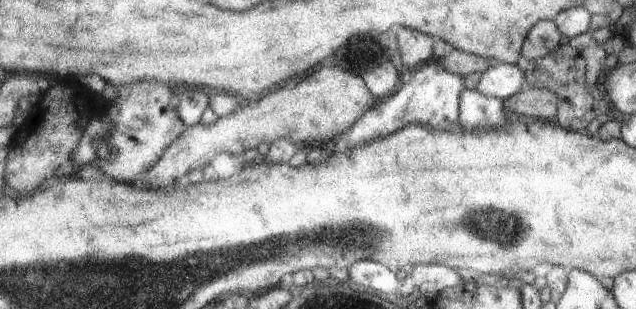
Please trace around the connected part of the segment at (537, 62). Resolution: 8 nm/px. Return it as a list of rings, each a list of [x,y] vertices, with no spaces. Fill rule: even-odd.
[[[558,44],[548,55],[530,60],[522,64],[525,80],[532,85],[532,88],[548,89],[558,95],[558,107],[554,115],[554,123],[562,129],[570,131],[584,131],[588,123],[598,116],[601,109],[610,110],[610,106],[604,101],[594,101],[592,96],[586,92],[584,75],[586,65],[584,59],[580,56],[580,51],[567,44]]]

